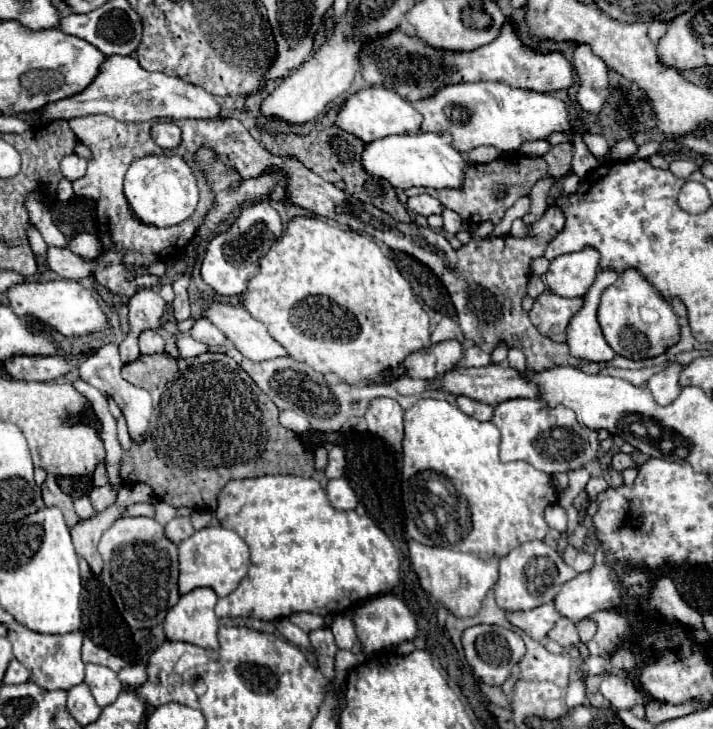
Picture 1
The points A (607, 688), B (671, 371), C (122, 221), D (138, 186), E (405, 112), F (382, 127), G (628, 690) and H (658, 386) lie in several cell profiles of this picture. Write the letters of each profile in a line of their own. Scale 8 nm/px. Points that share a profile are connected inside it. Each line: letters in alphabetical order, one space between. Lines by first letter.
A G
B H
C
D
E F

